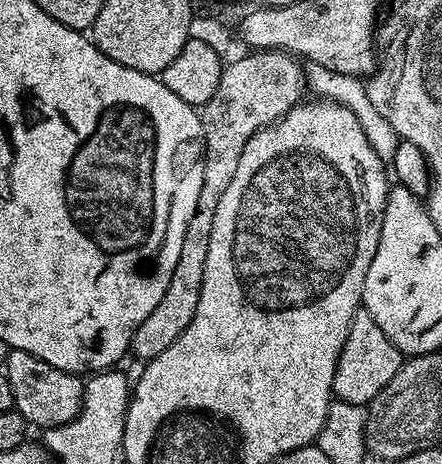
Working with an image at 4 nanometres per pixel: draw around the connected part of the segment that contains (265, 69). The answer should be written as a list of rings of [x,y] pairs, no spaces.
[[[278,49],[246,53],[250,54],[223,69],[212,100],[201,107],[206,148],[202,156],[204,184],[200,184],[200,200],[196,200],[196,212],[192,212],[192,220],[188,220],[188,232],[184,232],[184,245],[180,248],[180,260],[176,264],[176,272],[172,272],[168,292],[164,292],[160,304],[152,308],[148,320],[136,328],[134,339],[130,342],[135,358],[149,360],[160,356],[160,352],[172,348],[172,344],[180,340],[180,332],[192,324],[196,304],[200,304],[200,288],[204,284],[204,260],[208,260],[208,240],[212,240],[212,219],[216,217],[224,188],[228,188],[228,184],[232,184],[232,176],[236,176],[236,164],[240,164],[244,146],[259,128],[283,118],[307,93],[303,67],[295,57]]]

